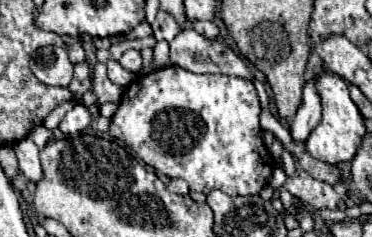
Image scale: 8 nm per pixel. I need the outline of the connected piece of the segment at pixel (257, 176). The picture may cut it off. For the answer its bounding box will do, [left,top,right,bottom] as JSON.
[110,66,274,196]

